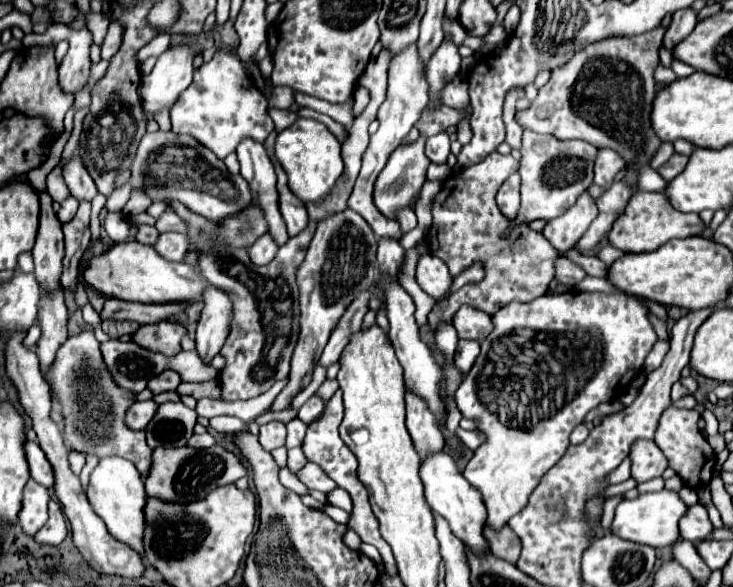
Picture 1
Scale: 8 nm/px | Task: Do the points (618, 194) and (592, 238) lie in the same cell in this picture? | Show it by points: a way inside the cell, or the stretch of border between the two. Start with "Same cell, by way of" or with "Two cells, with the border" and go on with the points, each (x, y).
Same cell, by way of (609, 217)

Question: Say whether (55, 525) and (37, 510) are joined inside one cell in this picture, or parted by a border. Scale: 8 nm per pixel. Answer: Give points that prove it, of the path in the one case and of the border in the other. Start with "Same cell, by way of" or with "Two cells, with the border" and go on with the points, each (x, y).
Two cells, with the border (34, 536), (34, 534), (37, 531), (39, 531), (39, 529), (43, 527), (43, 525), (47, 522), (48, 504), (50, 503), (50, 500), (54, 498)

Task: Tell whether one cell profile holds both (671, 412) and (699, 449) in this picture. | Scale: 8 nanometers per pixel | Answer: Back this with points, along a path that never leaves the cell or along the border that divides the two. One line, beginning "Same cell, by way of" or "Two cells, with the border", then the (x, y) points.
Same cell, by way of (684, 434)

